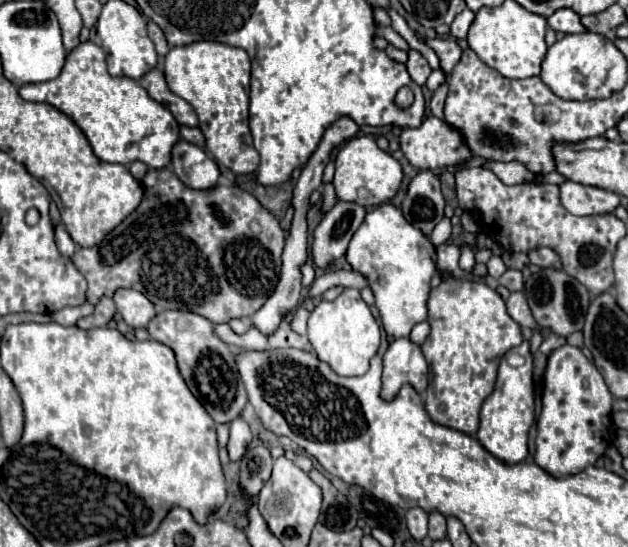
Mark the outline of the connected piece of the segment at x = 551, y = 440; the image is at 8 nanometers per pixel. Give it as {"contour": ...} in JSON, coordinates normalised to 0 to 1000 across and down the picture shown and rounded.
{"contour":[[[911,631],[882,638],[873,653],[866,678],[863,751],[857,762],[854,828],[857,854],[882,872],[901,872],[946,850],[975,806],[975,722],[955,686],[955,678],[936,660],[936,653]]]}

